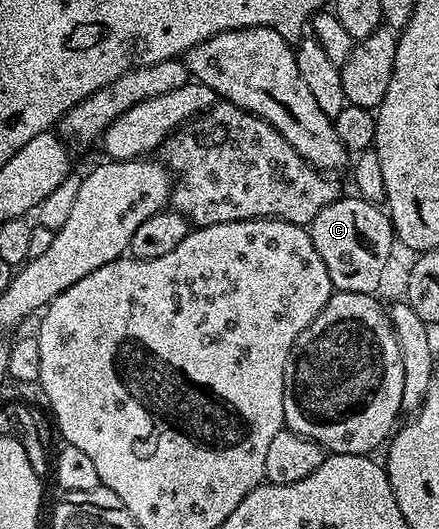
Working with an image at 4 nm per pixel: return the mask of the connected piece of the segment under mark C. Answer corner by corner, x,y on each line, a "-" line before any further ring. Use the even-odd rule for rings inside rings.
350,195
334,200
311,220
311,241
317,246
317,254
321,254
321,262
325,262
325,270
329,270
332,289
375,294
378,293
381,270
397,237
391,227
391,217
378,203

